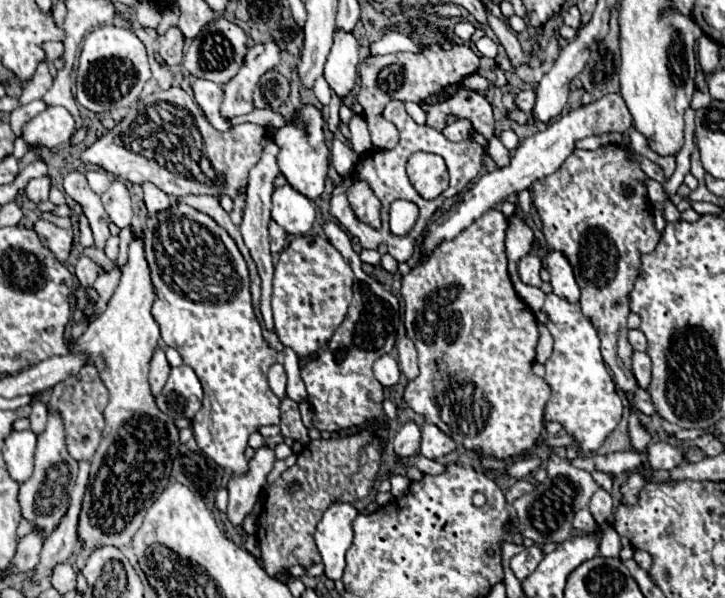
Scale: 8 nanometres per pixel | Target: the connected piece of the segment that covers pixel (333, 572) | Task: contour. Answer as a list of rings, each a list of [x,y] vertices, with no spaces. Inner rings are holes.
[[[332,504],[316,526],[316,546],[330,580],[340,580],[344,572],[344,554],[352,544],[352,522],[358,510],[352,504]]]

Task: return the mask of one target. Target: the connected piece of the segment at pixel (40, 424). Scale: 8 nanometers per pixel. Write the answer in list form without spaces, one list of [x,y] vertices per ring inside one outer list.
[[[34,398],[32,412],[30,412],[28,420],[30,420],[30,430],[34,434],[42,434],[44,432],[46,420],[48,420],[48,412],[46,412],[46,406],[44,406],[44,402],[40,398]]]

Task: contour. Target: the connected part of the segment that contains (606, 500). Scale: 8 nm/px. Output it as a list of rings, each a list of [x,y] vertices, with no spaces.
[[[598,488],[596,494],[590,500],[590,512],[592,512],[596,524],[604,528],[612,520],[612,514],[614,514],[614,500],[612,500],[612,496],[606,490]]]

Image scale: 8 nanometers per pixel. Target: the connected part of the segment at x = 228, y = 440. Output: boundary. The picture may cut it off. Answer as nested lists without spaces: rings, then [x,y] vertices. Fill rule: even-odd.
[[[180,206],[158,214],[158,224],[146,224],[146,260],[152,270],[152,282],[156,288],[156,302],[152,316],[160,324],[162,340],[176,348],[204,388],[204,402],[200,412],[192,420],[194,438],[202,452],[210,456],[218,466],[230,472],[246,472],[244,450],[248,436],[266,424],[280,424],[280,398],[270,392],[266,372],[276,362],[276,352],[268,348],[262,338],[262,326],[258,324],[252,300],[248,268],[238,252],[234,240],[226,236],[210,216],[198,210],[184,210]]]

